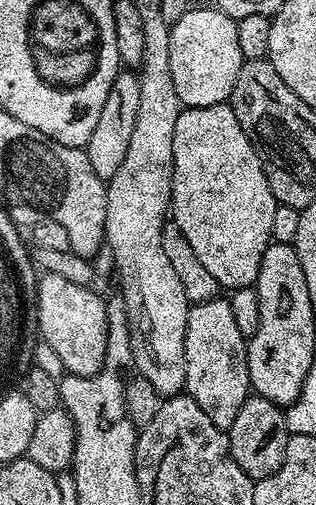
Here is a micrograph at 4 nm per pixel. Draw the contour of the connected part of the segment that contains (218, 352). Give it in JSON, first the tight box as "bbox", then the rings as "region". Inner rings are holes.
{"bbox":[185,296,252,432],"region":[[[220,296],[204,302],[194,303],[188,309],[185,324],[185,376],[186,393],[197,400],[201,412],[217,424],[224,432],[231,429],[241,404],[252,393],[247,363],[247,339],[237,329],[233,320],[233,308],[229,308],[227,298]]]}

